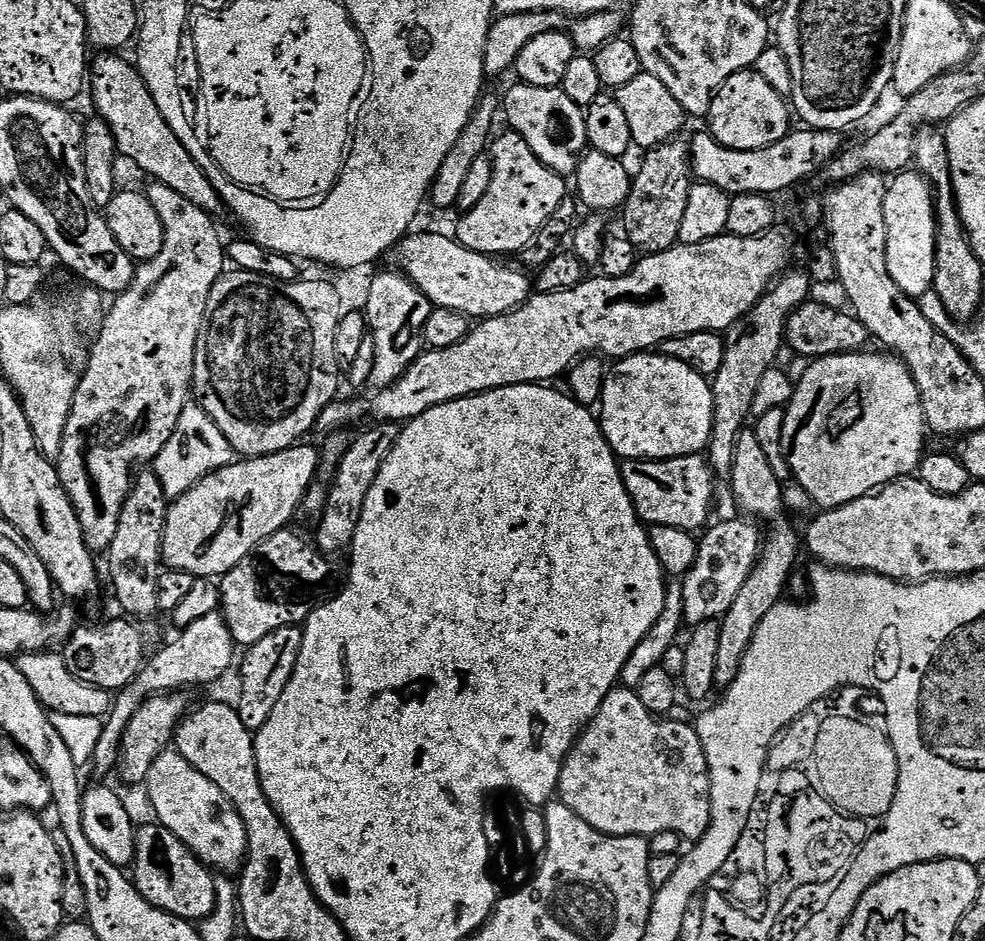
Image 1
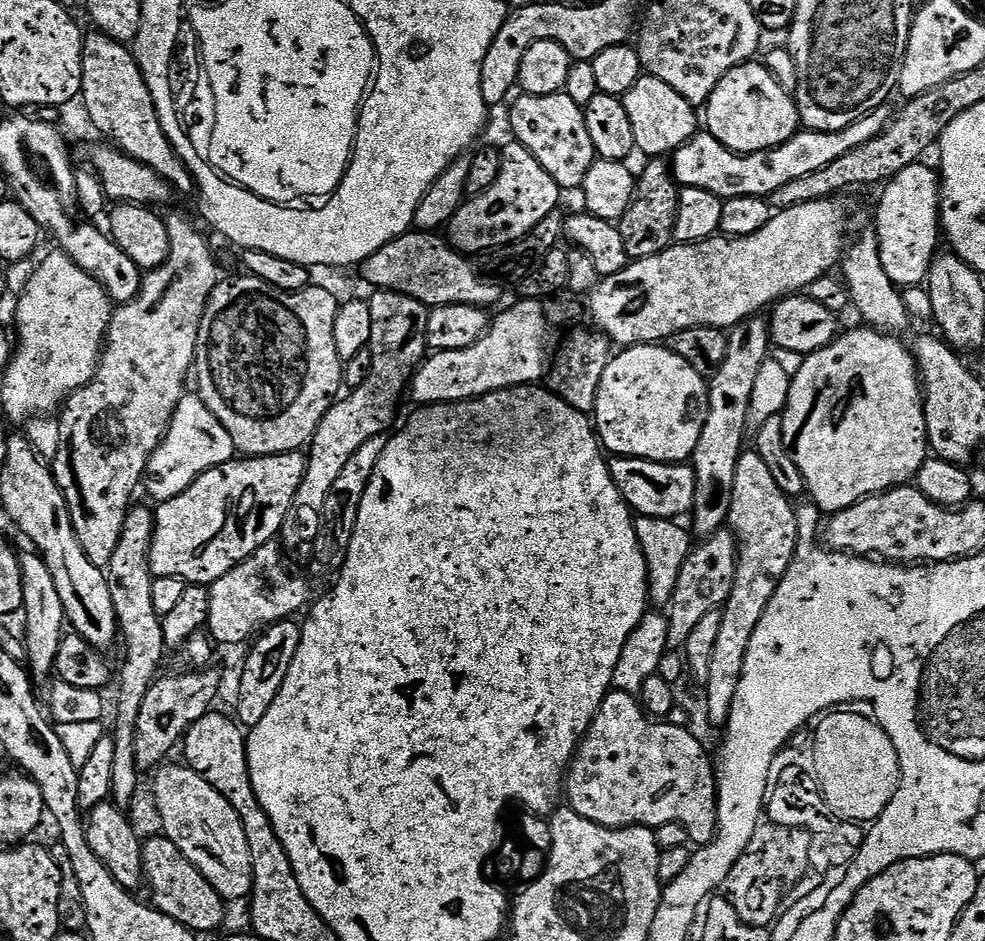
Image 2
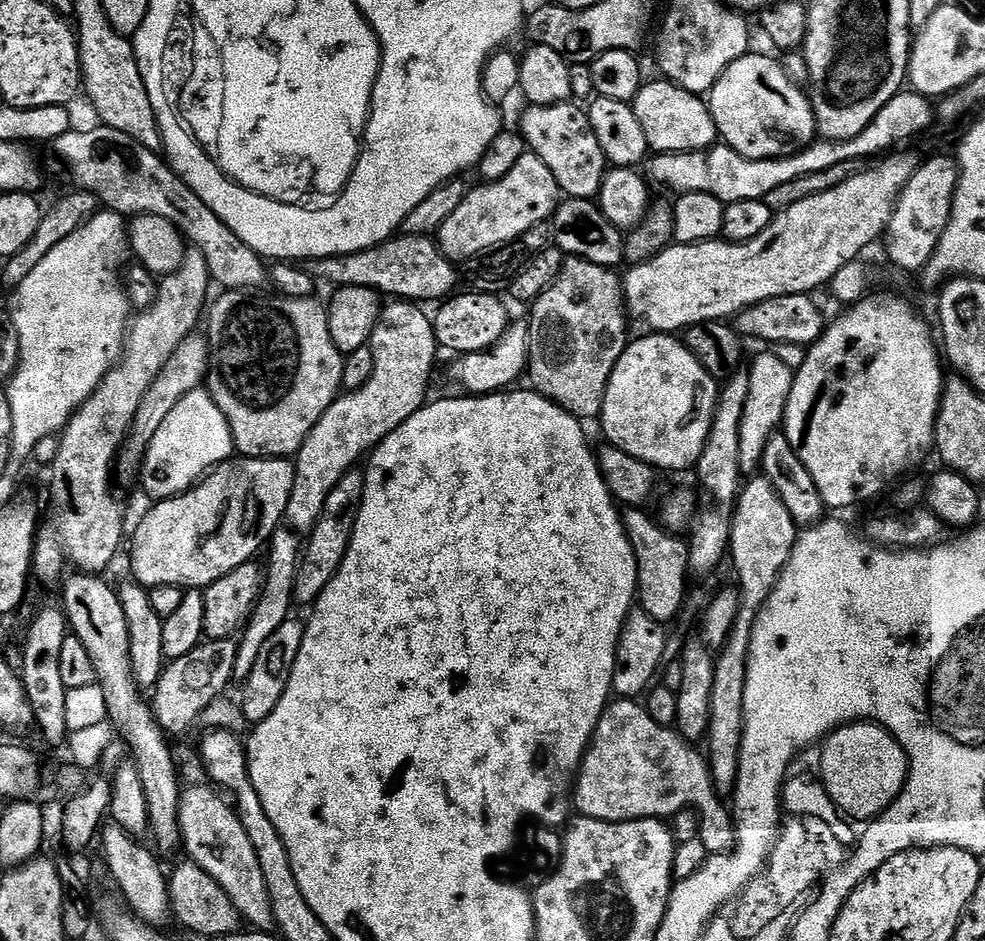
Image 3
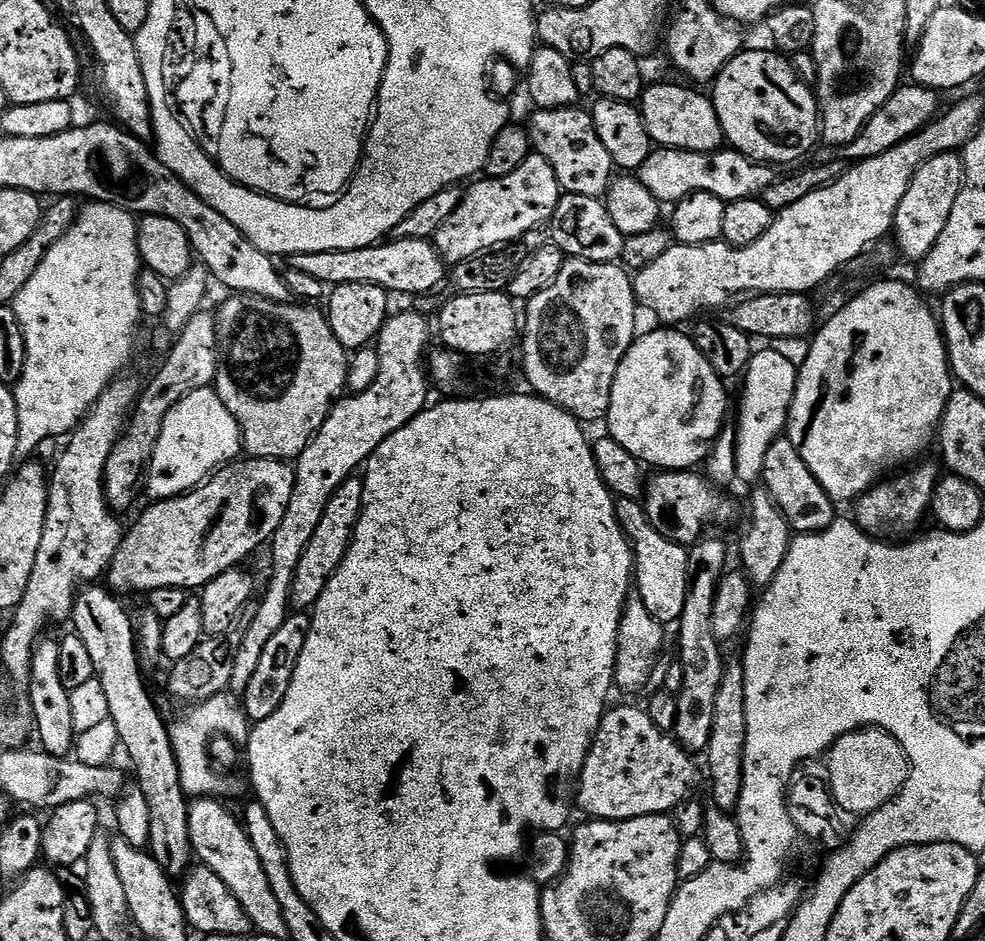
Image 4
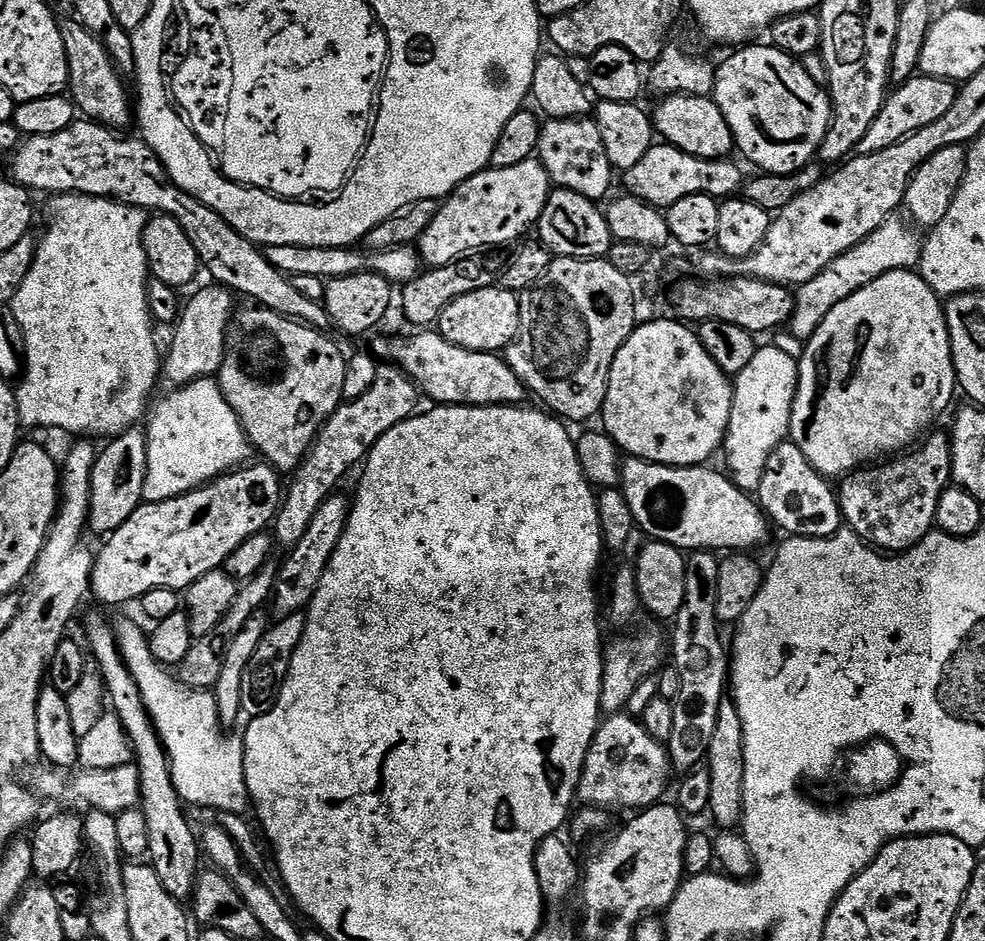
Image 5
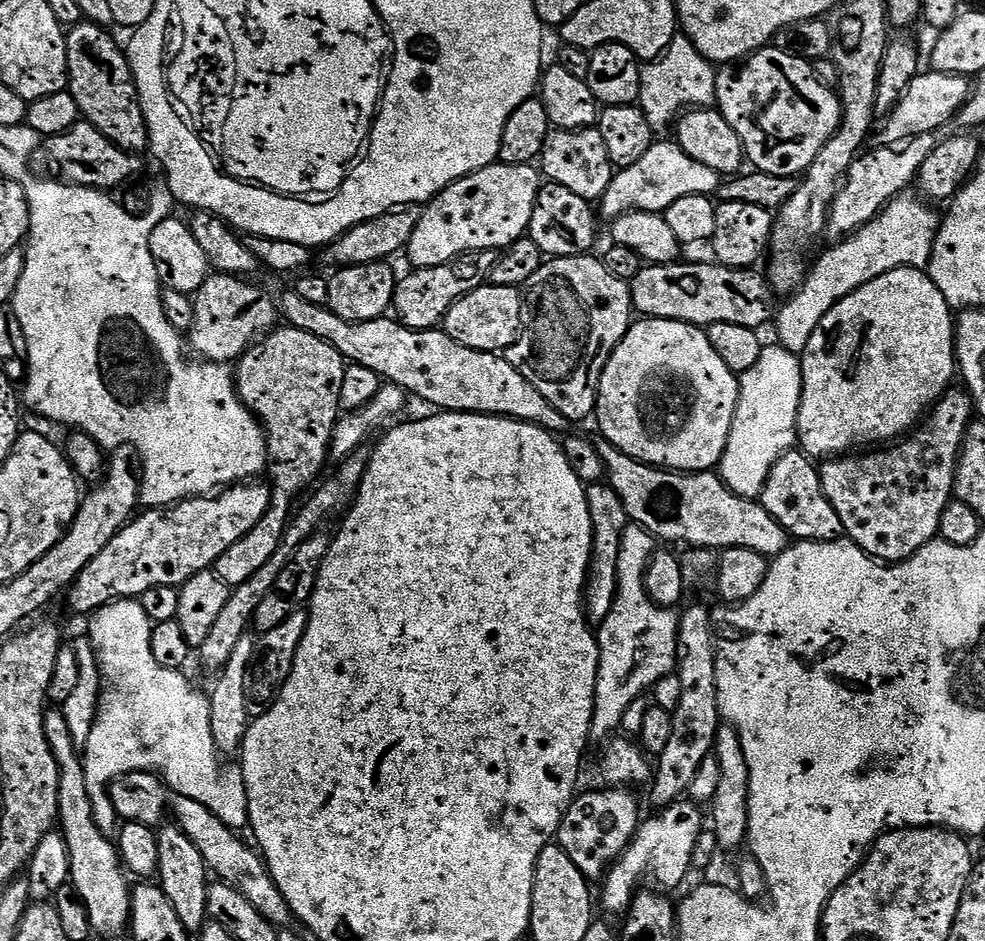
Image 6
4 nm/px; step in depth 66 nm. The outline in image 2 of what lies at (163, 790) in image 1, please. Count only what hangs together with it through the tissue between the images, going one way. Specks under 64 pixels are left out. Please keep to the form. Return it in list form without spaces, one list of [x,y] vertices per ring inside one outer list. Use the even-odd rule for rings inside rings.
[[[165,763],[155,769],[152,792],[156,795],[156,812],[160,815],[163,835],[182,855],[196,867],[214,886],[226,902],[251,897],[254,866],[250,846],[240,815],[230,802],[202,774],[188,767],[187,763]]]

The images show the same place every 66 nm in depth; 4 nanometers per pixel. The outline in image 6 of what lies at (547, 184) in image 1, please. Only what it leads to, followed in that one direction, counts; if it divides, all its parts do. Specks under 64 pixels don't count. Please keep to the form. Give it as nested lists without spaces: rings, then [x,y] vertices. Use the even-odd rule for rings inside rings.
[[[494,163],[477,172],[471,172],[466,178],[455,180],[446,190],[442,190],[427,204],[423,205],[424,213],[421,221],[414,229],[406,249],[406,257],[413,269],[433,268],[449,264],[457,260],[465,252],[487,252],[503,250],[525,235],[530,226],[530,218],[534,214],[536,199],[540,193],[542,172],[532,164]]]

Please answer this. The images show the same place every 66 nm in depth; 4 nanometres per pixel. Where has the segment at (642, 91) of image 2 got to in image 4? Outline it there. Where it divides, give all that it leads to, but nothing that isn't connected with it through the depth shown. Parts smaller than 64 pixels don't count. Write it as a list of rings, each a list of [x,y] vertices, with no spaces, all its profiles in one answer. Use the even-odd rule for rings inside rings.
[[[652,84],[645,87],[638,107],[646,122],[653,145],[662,148],[681,148],[687,152],[714,152],[725,147],[722,122],[714,110],[711,99],[695,87],[683,88],[680,84]]]

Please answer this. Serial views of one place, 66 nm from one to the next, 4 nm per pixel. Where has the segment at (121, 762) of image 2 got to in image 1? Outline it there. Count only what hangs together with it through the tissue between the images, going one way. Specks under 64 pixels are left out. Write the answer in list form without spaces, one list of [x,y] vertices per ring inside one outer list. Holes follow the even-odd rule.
[[[144,470],[132,481],[122,514],[118,518],[118,531],[106,553],[108,576],[112,579],[112,592],[120,603],[125,617],[137,621],[148,620],[158,612],[158,580],[164,554],[164,527],[169,501],[162,490],[162,482],[155,471]]]

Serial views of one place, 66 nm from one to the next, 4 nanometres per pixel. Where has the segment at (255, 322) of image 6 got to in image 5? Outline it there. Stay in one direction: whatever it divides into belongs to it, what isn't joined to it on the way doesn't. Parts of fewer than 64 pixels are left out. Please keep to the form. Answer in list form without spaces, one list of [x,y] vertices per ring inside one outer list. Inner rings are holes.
[[[223,286],[200,288],[183,305],[179,320],[174,325],[176,333],[172,345],[166,348],[162,360],[162,376],[172,386],[192,384],[196,380],[212,378],[219,373],[224,353],[229,347],[228,332],[234,320],[233,293]]]

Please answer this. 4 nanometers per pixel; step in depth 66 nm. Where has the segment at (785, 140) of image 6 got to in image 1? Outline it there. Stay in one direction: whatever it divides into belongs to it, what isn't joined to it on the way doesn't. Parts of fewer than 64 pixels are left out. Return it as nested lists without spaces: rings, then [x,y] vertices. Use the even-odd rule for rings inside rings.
[[[755,70],[739,72],[730,78],[712,99],[712,105],[706,117],[707,127],[712,137],[722,146],[734,150],[758,150],[778,142],[782,137],[788,135],[788,112],[790,116],[790,104],[778,90],[774,90],[762,78],[762,74]]]

